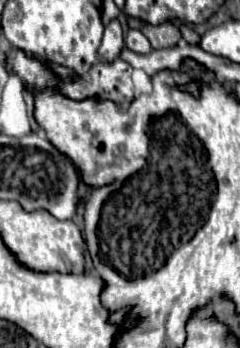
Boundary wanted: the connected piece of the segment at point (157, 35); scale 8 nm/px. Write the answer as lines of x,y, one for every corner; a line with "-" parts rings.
128,18
128,26
130,28
138,28
152,44
154,50
162,50
162,48
172,48
176,46
176,42
182,38
180,36
180,30
176,24
172,22
162,22
158,26
152,26
144,20
138,20
138,18

